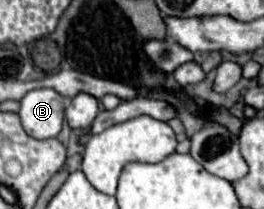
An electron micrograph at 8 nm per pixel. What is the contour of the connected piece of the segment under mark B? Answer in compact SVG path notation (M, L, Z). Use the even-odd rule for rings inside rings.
M33 89L21 99L21 123L35 139L57 137L63 123L63 97L55 89Z

